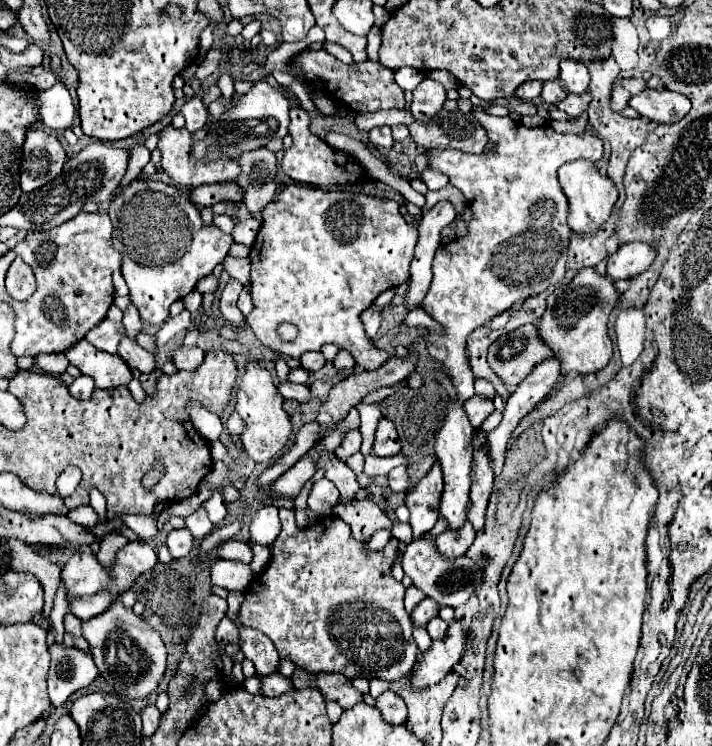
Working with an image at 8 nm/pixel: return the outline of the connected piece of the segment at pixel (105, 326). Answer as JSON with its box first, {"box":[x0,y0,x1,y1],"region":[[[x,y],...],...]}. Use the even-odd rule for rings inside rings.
{"box":[86,318,124,354],"region":[[[104,318],[104,322],[100,322],[96,328],[92,328],[86,334],[86,340],[98,350],[104,350],[108,354],[116,354],[122,336],[124,336],[122,322],[110,322],[108,318]]]}

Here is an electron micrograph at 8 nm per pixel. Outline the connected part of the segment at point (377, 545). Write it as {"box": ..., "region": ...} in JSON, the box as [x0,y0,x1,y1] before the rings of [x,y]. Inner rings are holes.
{"box":[368,530,388,550],"region":[[[376,530],[368,542],[368,548],[370,550],[382,550],[386,544],[388,544],[388,530]]]}

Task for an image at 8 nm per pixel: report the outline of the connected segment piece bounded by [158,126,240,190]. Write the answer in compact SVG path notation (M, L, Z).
M168 126L164 130L164 134L160 136L158 148L162 152L162 170L182 188L196 188L200 184L212 184L218 180L234 180L236 176L240 176L240 168L234 160L216 160L216 162L208 162L208 160L200 160L194 164L194 160L190 160L190 150L194 146L192 134L186 128L174 128Z

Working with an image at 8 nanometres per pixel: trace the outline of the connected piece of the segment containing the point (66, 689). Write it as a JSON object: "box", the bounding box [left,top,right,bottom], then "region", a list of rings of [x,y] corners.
{"box":[48,644,98,706],"region":[[[52,644],[50,648],[50,670],[48,670],[48,694],[54,706],[62,706],[70,694],[86,688],[98,678],[96,664],[84,650]]]}

